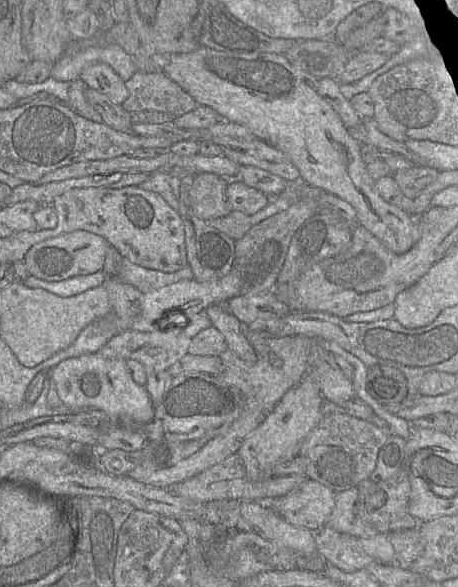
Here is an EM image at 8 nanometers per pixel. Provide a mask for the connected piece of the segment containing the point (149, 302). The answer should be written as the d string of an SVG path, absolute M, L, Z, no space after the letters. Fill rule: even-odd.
M301 198L281 213L253 225L236 241L233 268L222 278L205 282L181 280L144 293L141 312L132 327L114 335L97 354L108 359L137 360L144 366L146 373L169 370L171 365L188 353L191 340L212 325L204 311L207 307L213 304L225 305L230 298L239 294L273 292L294 233L318 209L315 199ZM171 313L179 313L184 317L181 325L164 326Z

